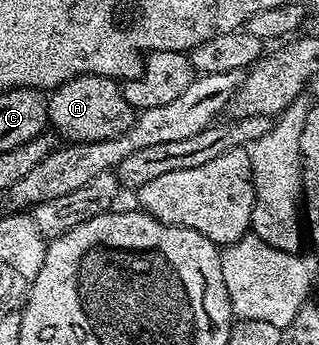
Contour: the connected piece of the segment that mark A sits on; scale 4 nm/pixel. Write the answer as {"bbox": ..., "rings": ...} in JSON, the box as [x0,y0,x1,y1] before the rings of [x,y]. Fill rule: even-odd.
{"bbox":[46,76,136,144],"rings":[[[77,76],[61,84],[49,93],[46,114],[51,129],[62,140],[75,144],[87,144],[93,140],[116,138],[132,126],[136,109],[124,98],[122,84],[111,76]]]}

